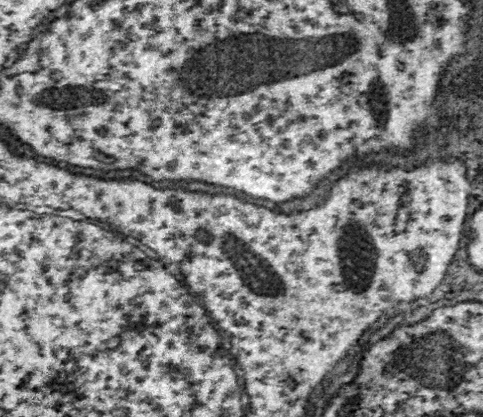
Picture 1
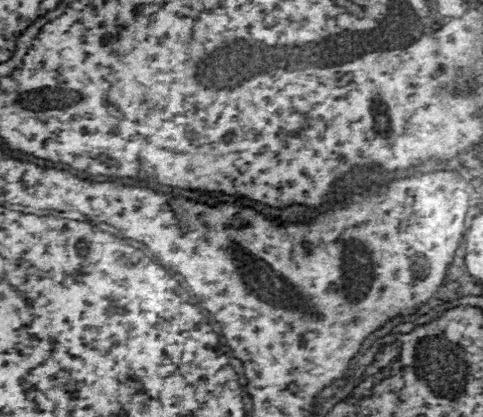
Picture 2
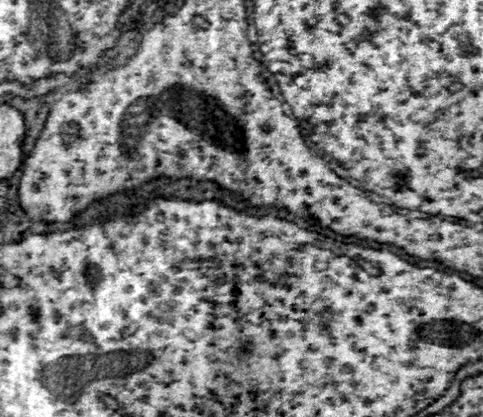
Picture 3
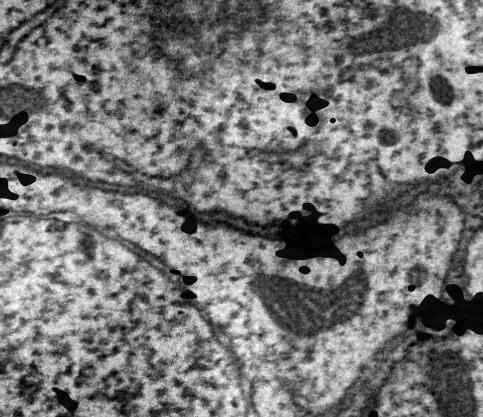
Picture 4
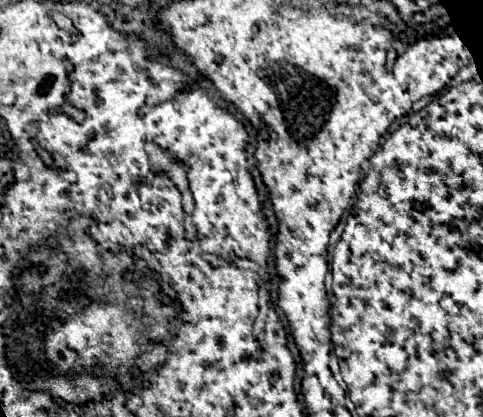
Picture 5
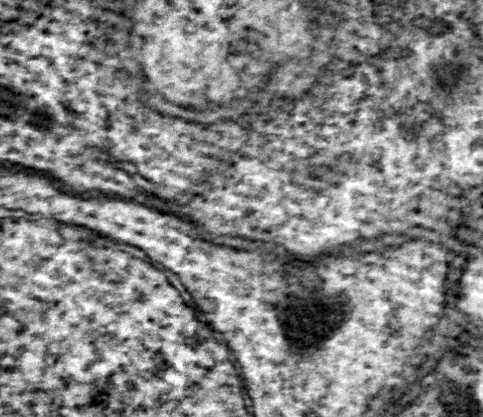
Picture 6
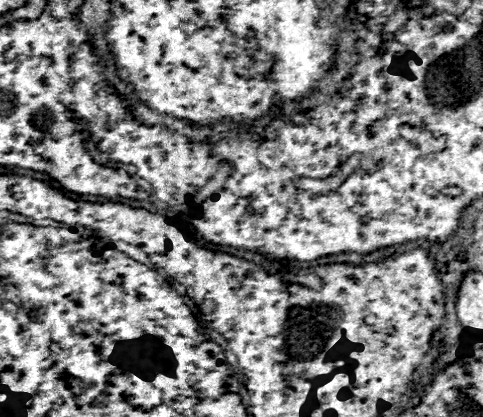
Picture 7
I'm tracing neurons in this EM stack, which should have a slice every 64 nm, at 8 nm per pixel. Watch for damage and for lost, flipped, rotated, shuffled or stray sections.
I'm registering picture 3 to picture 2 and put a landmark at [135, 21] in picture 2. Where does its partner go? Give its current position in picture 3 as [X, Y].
[334, 403]

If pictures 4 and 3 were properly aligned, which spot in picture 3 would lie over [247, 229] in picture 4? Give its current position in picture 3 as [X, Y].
[238, 188]

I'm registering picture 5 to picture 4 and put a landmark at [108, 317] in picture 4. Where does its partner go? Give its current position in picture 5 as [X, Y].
[400, 276]

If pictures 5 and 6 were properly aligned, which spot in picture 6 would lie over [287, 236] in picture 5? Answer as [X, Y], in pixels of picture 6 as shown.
[196, 236]

